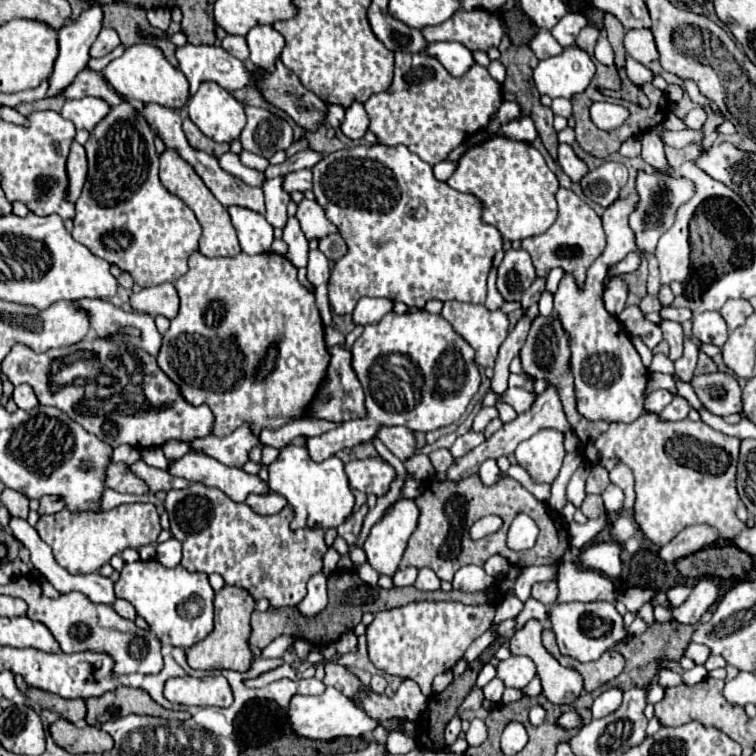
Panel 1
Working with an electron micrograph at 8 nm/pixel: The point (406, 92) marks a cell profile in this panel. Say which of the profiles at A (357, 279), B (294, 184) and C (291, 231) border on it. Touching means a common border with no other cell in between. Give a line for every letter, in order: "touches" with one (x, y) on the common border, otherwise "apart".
A: touches (409, 150)
B: apart
C: apart

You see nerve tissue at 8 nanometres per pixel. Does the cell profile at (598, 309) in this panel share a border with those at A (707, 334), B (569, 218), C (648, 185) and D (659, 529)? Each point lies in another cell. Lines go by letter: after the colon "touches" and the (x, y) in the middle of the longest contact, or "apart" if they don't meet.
A: apart
B: touches (593, 259)
C: touches (629, 217)
D: touches (627, 422)

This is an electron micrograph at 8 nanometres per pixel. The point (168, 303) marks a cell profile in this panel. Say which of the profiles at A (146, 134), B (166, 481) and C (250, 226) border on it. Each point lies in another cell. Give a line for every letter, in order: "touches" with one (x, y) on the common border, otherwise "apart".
A: touches (159, 284)
B: apart
C: apart

